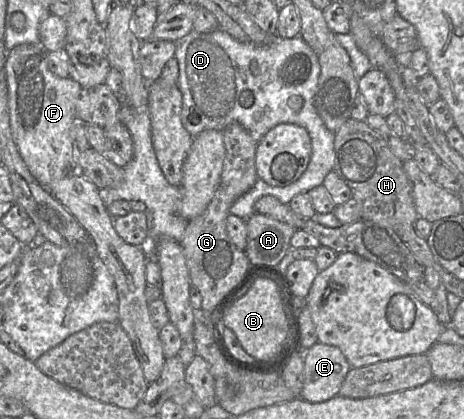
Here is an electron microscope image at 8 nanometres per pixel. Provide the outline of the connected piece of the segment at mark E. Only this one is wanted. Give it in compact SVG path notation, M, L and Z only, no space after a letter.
M317 342L303 354L304 382L300 398L309 403L325 402L338 395L351 369L341 350Z

